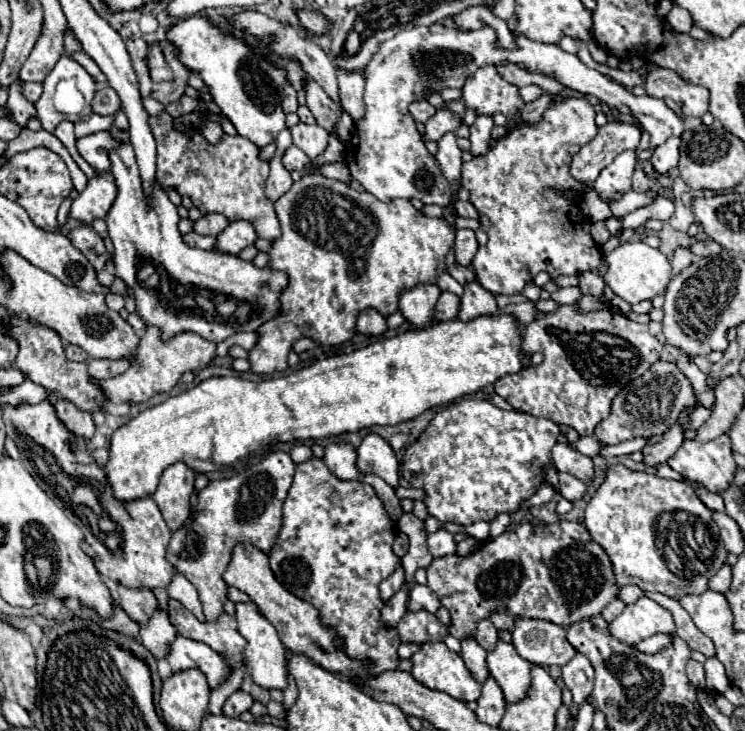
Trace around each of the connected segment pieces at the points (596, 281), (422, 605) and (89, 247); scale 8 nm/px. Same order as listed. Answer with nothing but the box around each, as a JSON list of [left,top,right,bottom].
[[578,271,606,297],[408,583,440,613],[68,225,108,271]]

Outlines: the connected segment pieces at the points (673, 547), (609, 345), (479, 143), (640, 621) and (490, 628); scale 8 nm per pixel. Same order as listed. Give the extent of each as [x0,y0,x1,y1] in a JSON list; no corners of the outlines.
[[584,465,728,601],[494,303,664,435],[470,115,494,157],[610,595,676,645],[474,619,498,651]]

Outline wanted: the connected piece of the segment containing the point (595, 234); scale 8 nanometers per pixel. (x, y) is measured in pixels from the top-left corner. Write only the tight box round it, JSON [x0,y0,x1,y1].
[590,221,610,245]

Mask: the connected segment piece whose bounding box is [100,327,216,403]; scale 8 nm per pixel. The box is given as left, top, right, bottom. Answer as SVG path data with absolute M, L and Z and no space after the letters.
M146 327L130 369L114 379L102 381L100 387L106 391L110 403L146 403L152 395L168 393L186 371L196 371L200 367L200 353L196 351L208 351L210 363L216 357L216 343L206 341L196 333L180 333L170 341L162 341L156 327Z

